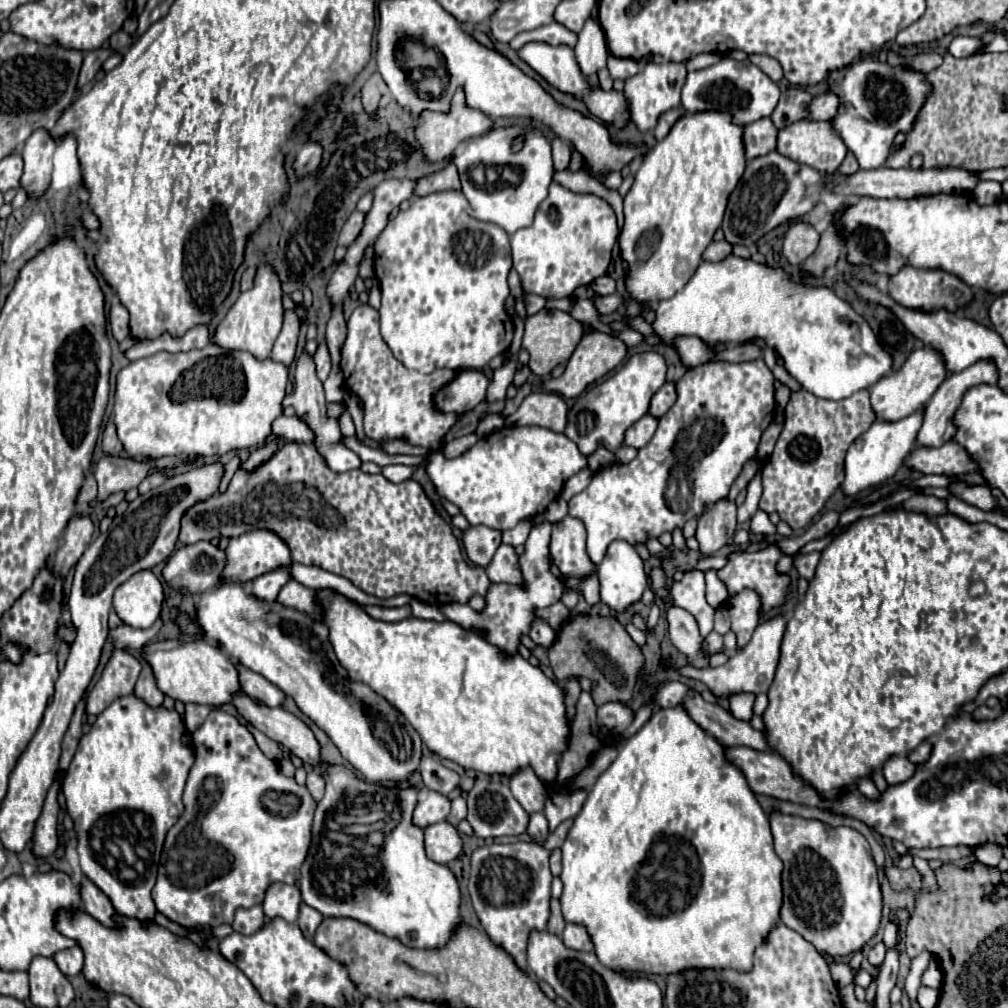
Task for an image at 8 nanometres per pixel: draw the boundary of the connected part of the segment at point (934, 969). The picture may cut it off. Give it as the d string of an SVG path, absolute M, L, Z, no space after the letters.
M935 960L931 962L931 966L925 970L925 974L923 974L923 984L925 986L931 986L931 988L941 988L941 980L943 980L943 972L939 970L939 966L935 966Z

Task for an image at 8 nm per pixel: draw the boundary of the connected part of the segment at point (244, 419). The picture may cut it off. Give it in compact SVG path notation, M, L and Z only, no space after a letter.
M207 344L201 350L191 350L191 352L179 352L179 354L169 354L169 352L157 352L149 358L141 358L125 366L117 374L117 390L115 390L115 406L113 406L113 422L117 426L119 440L123 442L125 450L129 456L147 456L147 458L163 458L163 456L223 456L229 450L241 450L241 448L251 448L257 444L263 444L271 436L271 422L281 414L281 402L285 398L285 386L287 386L287 376L289 370L281 362L273 362L271 358L259 360L249 352L235 352L235 350L223 350L215 344Z

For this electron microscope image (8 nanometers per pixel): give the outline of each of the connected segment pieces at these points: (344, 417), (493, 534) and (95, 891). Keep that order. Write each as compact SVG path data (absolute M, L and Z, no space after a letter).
M343 410L343 414L337 418L337 422L339 422L339 428L345 436L355 436L355 426L353 426L353 420L347 410Z
M471 526L463 534L463 544L471 562L487 568L497 546L501 544L501 532L491 530L487 526Z
M87 878L81 880L81 894L83 894L83 910L87 914L91 914L93 918L97 918L103 926L109 926L109 928L121 928L113 916L117 914L113 910L113 904L111 900L93 884L89 882Z

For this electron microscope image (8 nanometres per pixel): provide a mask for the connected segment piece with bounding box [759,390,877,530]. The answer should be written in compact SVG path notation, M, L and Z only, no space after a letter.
M807 390L791 394L785 408L785 428L773 454L763 464L763 496L759 500L759 510L767 514L777 512L793 530L803 530L813 522L829 496L843 484L843 462L849 444L877 420L869 398L869 390L859 390L839 402L815 398Z

